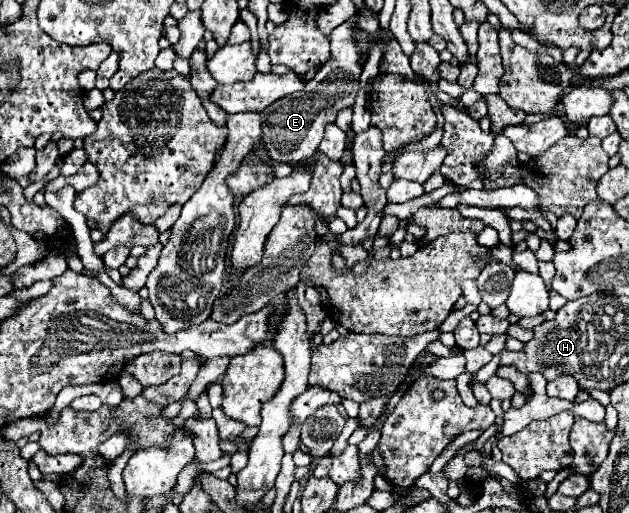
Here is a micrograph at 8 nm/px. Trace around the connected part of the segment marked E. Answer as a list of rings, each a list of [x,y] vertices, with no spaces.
[[[352,16],[350,20],[346,20],[342,26],[334,28],[332,34],[330,34],[330,52],[332,52],[332,60],[326,62],[318,74],[304,86],[302,92],[294,92],[290,96],[284,96],[282,100],[276,100],[274,104],[270,104],[270,108],[262,110],[262,142],[268,150],[268,154],[278,160],[278,162],[300,162],[308,156],[312,156],[316,150],[318,150],[318,144],[324,136],[324,128],[326,124],[334,122],[336,120],[336,114],[348,106],[354,104],[354,98],[360,90],[360,72],[362,72],[362,66],[358,64],[360,60],[360,50],[356,48],[356,44],[352,42],[352,28],[356,26],[356,16]]]

